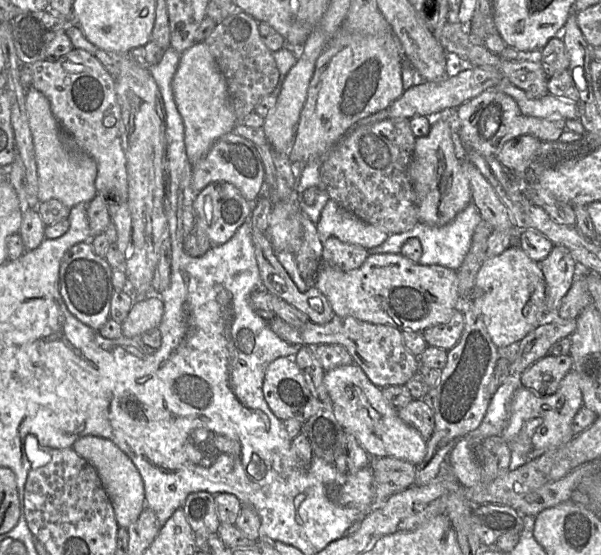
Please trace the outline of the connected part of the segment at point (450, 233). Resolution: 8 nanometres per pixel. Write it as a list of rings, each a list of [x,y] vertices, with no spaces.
[[[472,201],[450,223],[444,226],[430,226],[419,222],[406,232],[390,234],[382,244],[367,250],[369,254],[397,254],[401,252],[401,247],[407,239],[415,237],[420,240],[422,246],[422,255],[418,263],[422,265],[441,265],[457,271],[470,250],[474,231],[482,220],[478,208]]]

